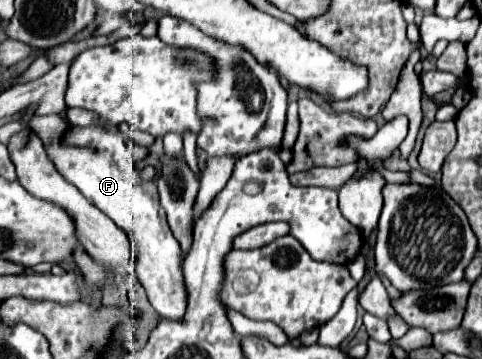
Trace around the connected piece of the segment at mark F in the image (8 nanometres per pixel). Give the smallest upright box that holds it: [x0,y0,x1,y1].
[46,144,188,320]

